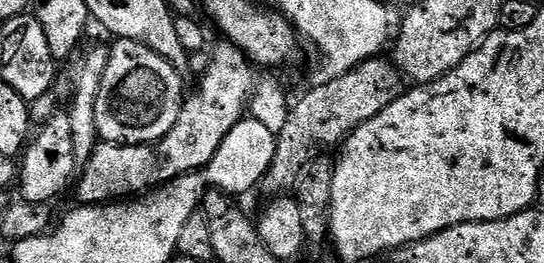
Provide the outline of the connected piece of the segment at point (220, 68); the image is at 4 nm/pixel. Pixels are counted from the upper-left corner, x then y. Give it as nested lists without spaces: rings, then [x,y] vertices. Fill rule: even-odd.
[[[228,41],[219,43],[209,55],[209,66],[201,75],[202,87],[198,95],[183,101],[176,124],[172,124],[160,141],[141,146],[99,141],[76,178],[79,203],[101,206],[115,200],[130,200],[180,176],[205,170],[212,156],[216,156],[220,144],[224,144],[224,136],[228,136],[228,132],[232,132],[247,113],[256,89],[256,70],[245,52]]]

